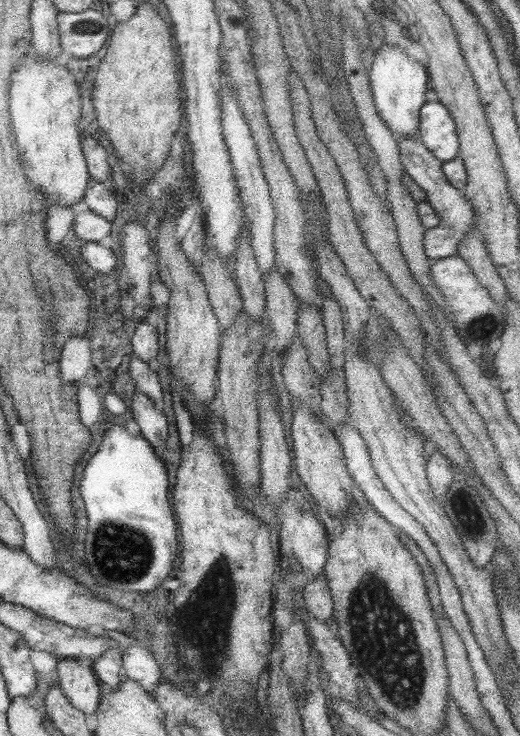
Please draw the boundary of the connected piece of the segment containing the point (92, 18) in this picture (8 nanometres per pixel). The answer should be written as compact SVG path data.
M93 8L77 13L58 11L56 27L60 50L79 59L95 54L110 31L103 10Z

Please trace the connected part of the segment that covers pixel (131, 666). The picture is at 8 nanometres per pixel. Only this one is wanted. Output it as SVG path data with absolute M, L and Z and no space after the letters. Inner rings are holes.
M131 644L120 656L122 675L137 682L147 694L151 695L152 689L159 684L161 672L154 653Z

